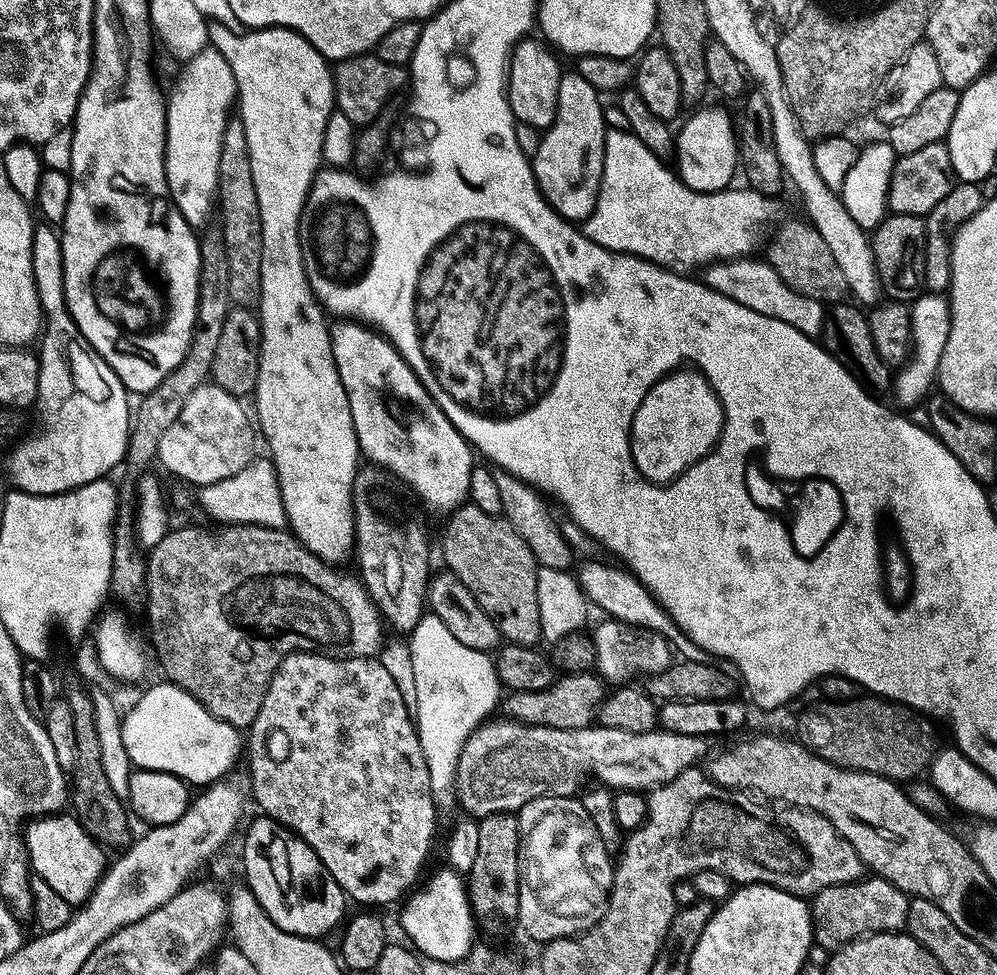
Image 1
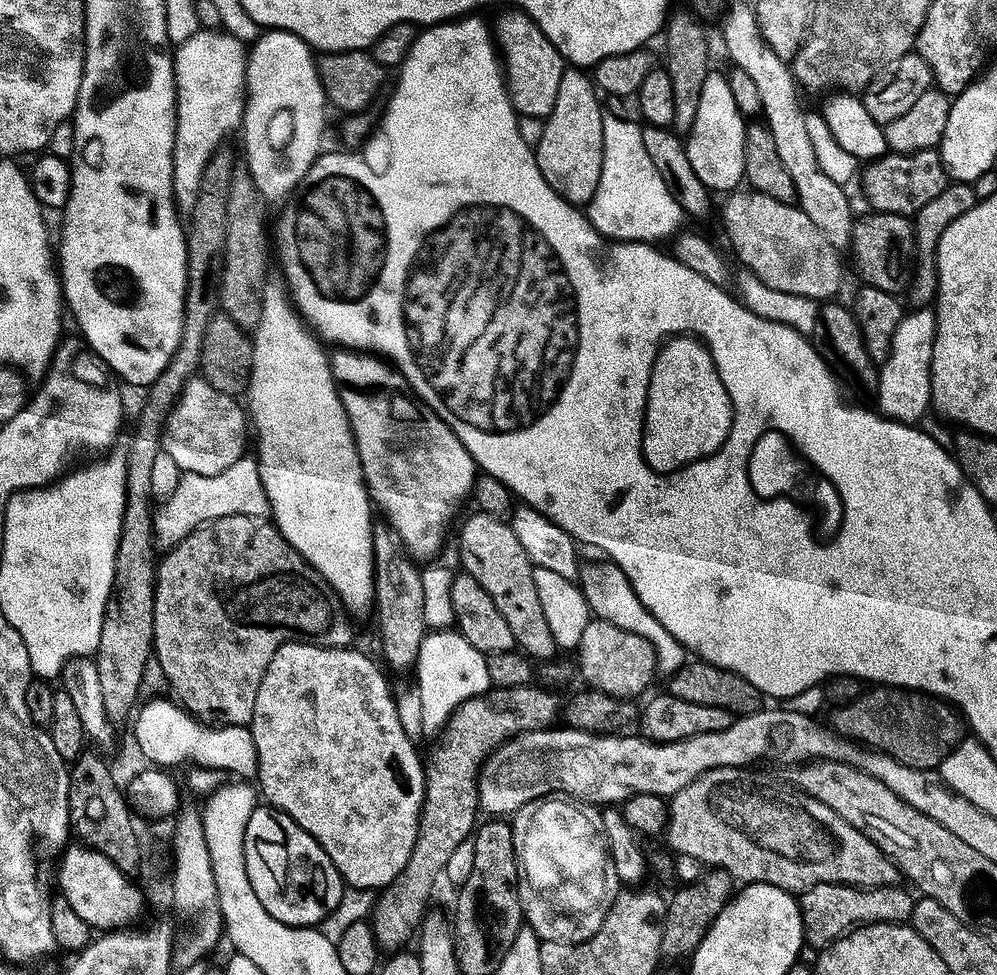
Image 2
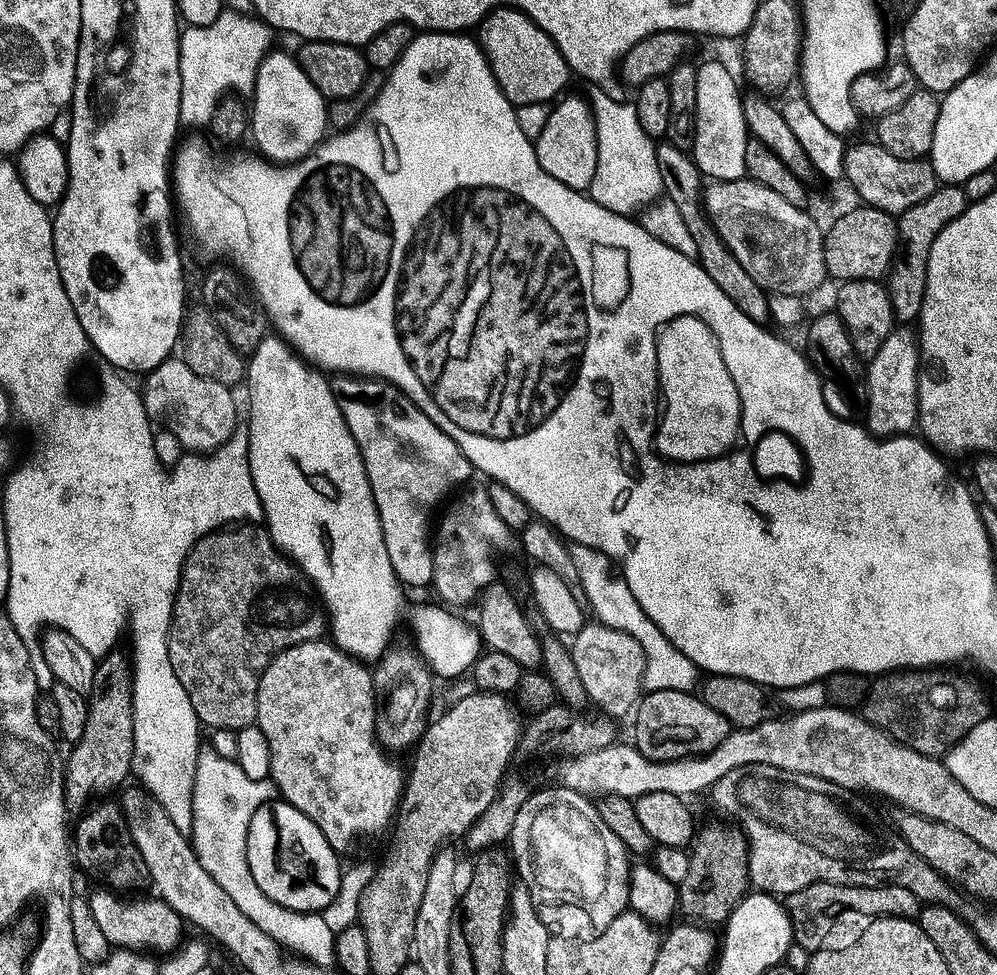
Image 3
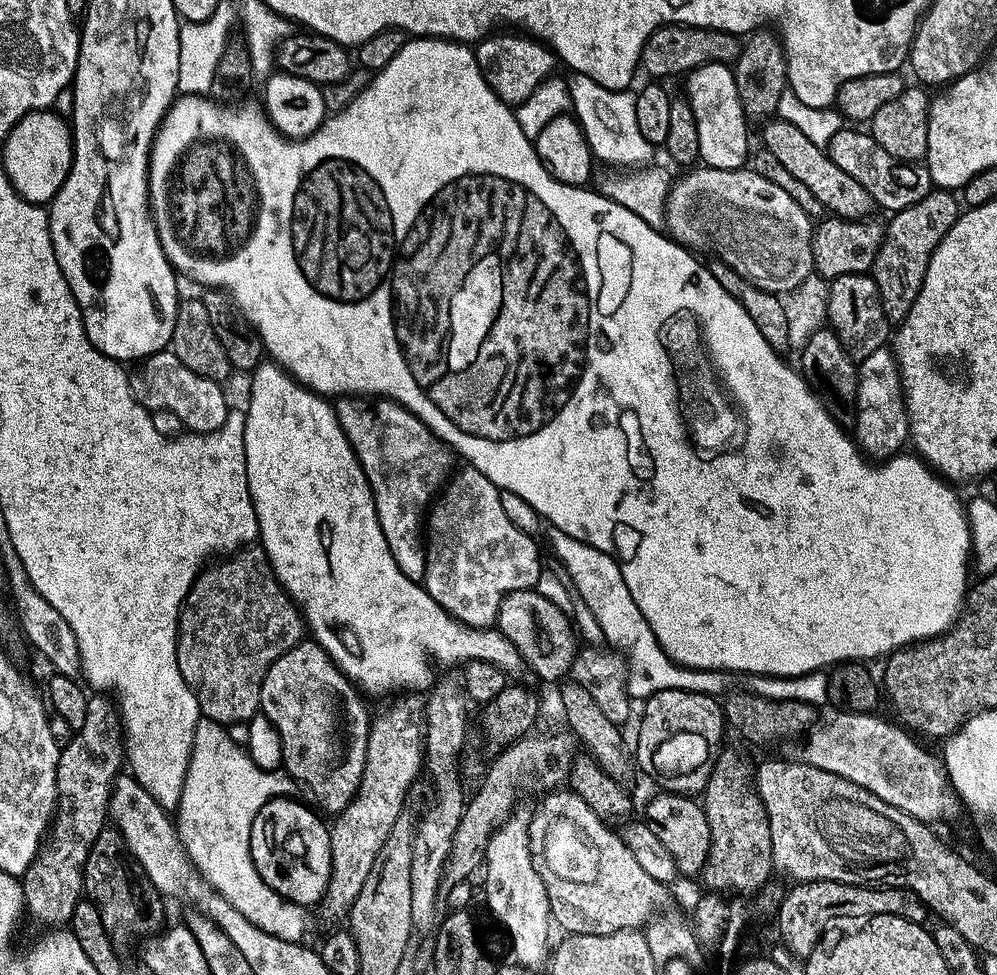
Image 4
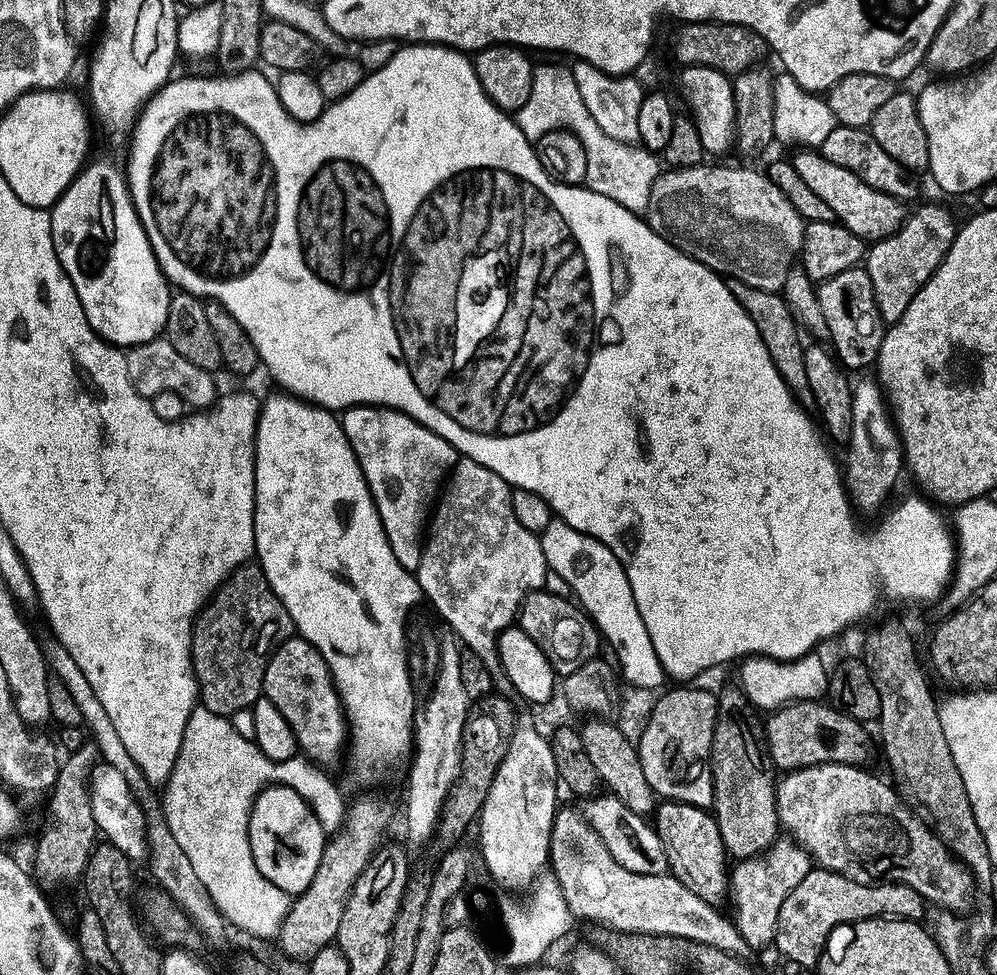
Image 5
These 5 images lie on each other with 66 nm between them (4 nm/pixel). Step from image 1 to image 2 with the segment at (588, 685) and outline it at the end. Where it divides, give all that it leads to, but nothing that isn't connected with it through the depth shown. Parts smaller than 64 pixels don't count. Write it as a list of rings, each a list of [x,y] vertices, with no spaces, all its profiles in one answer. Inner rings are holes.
[[[539,686],[498,688],[484,696],[475,696],[454,713],[448,727],[439,737],[440,745],[426,760],[428,789],[424,813],[420,819],[418,842],[414,854],[401,876],[379,893],[376,913],[370,916],[372,929],[381,949],[396,954],[417,939],[421,925],[429,913],[428,903],[436,888],[436,879],[443,877],[447,863],[458,846],[473,839],[478,828],[480,810],[480,769],[492,753],[522,732],[543,732],[562,716],[562,700],[555,691]]]

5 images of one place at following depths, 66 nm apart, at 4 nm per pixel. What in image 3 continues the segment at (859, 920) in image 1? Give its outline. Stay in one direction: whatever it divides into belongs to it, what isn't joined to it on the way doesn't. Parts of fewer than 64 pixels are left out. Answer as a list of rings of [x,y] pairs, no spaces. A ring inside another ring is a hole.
[[[815,884],[798,894],[787,897],[786,907],[788,916],[792,920],[792,934],[797,945],[800,944],[808,951],[815,954],[829,943],[828,935],[832,932],[832,919],[840,916],[843,912],[857,912],[867,918],[898,918],[899,920],[916,920],[922,911],[922,902],[910,890],[902,890],[902,886],[884,885],[882,888],[851,888],[850,886],[838,886],[837,884]]]

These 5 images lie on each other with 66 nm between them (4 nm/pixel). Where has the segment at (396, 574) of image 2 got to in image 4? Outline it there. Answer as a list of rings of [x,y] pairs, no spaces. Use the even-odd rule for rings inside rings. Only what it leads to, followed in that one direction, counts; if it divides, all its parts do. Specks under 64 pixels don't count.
[[[400,694],[395,697],[391,702],[393,704],[388,704],[380,713],[375,713],[374,719],[372,720],[372,733],[368,739],[368,761],[366,762],[366,770],[364,771],[364,777],[360,783],[360,791],[357,792],[356,796],[352,799],[352,804],[344,812],[339,813],[335,817],[336,825],[333,823],[331,825],[330,831],[332,834],[332,881],[328,887],[328,895],[323,901],[322,909],[329,916],[330,919],[336,920],[339,916],[347,917],[351,913],[354,902],[358,902],[358,894],[362,894],[362,886],[366,886],[366,882],[370,878],[370,874],[374,870],[374,866],[378,862],[378,858],[382,854],[382,846],[386,846],[386,838],[390,838],[390,830],[394,830],[394,826],[398,822],[398,818],[405,815],[406,808],[404,808],[404,803],[408,800],[408,795],[412,792],[412,787],[416,784],[416,779],[419,778],[420,774],[422,776],[422,771],[425,769],[425,697],[422,696],[412,696],[416,694]]]

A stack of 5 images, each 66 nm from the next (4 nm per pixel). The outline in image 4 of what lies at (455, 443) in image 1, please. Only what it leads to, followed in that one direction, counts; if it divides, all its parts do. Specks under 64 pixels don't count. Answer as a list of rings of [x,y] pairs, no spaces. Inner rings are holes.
[[[340,398],[335,401],[334,407],[342,430],[356,451],[358,462],[372,487],[382,534],[386,534],[386,542],[390,542],[394,562],[398,562],[406,578],[423,581],[428,558],[422,539],[422,525],[438,493],[453,475],[453,449],[438,439],[410,409],[395,400]]]

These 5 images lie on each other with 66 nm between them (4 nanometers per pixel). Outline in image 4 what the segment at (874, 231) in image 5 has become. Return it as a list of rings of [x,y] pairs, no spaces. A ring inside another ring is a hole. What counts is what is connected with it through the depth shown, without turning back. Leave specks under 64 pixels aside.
[[[776,118],[765,123],[762,129],[763,147],[787,169],[787,172],[794,174],[794,177],[814,194],[824,207],[825,213],[841,220],[867,220],[873,215],[874,201],[870,193],[862,190],[862,186],[858,186],[858,182],[850,178],[850,174],[846,174],[839,166],[834,166],[827,151],[814,146],[814,142],[810,142],[810,138],[806,138],[806,134],[798,130],[798,126],[790,126],[790,122]]]

